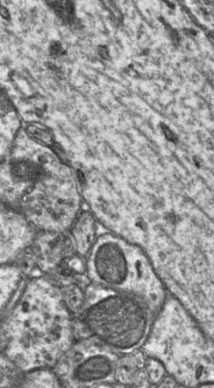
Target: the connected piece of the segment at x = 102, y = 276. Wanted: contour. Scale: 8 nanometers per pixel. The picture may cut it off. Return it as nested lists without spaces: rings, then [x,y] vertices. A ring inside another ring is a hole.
[[[108,231],[99,233],[86,257],[85,282],[92,282],[118,292],[136,295],[142,298],[148,308],[156,315],[160,312],[168,295],[144,250]]]

